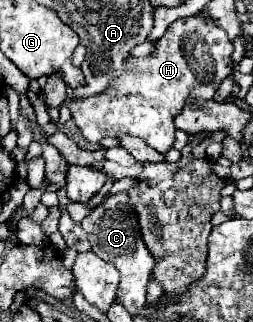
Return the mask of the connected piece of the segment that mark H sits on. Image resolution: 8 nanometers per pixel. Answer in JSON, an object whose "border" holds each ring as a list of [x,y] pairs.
{"border":[[[200,16],[180,18],[168,26],[168,32],[156,42],[156,50],[150,57],[129,56],[126,60],[127,74],[115,78],[106,92],[82,100],[66,98],[64,104],[70,108],[74,122],[90,142],[100,142],[106,136],[118,138],[130,134],[142,138],[148,146],[156,148],[160,154],[166,154],[174,144],[174,132],[176,132],[172,122],[174,116],[184,108],[188,100],[200,102],[214,96],[222,80],[232,74],[230,56],[232,56],[232,42],[228,40],[224,30],[216,28],[212,22]]]}

